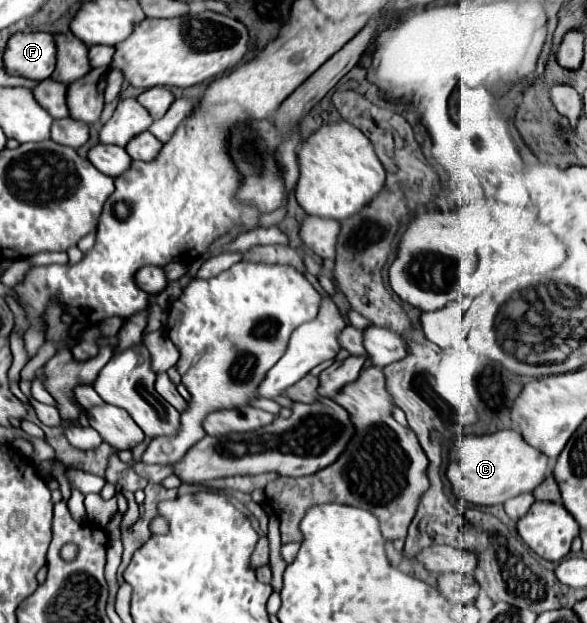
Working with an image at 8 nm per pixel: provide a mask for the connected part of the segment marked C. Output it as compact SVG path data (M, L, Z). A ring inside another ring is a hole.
M499 430L499 432L487 434L487 436L465 436L463 440L457 442L457 446L451 454L451 464L447 468L447 476L453 484L455 494L461 500L467 500L467 502L479 504L479 506L503 504L507 498L513 498L523 492L533 492L549 474L551 474L549 458L543 452L529 446L517 430Z

